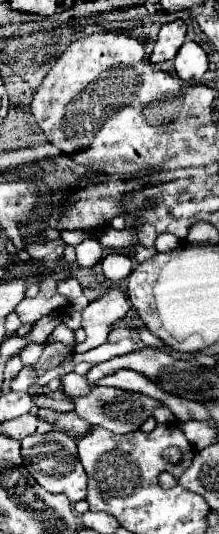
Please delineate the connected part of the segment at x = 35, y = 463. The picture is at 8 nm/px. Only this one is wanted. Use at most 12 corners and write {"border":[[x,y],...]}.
{"border":[[66,433],[28,435],[22,459],[50,493],[86,499],[86,473]]}

